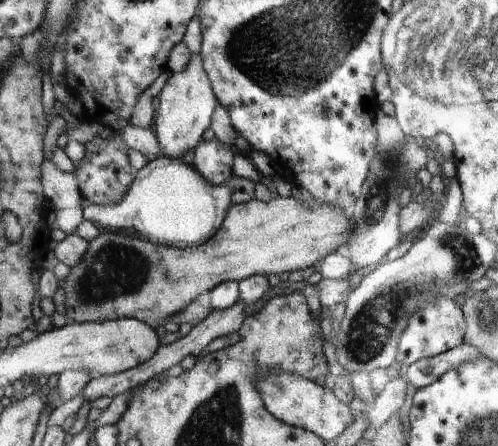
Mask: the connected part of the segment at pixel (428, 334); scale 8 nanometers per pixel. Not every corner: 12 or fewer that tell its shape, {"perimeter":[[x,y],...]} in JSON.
{"perimeter":[[440,296],[414,316],[396,365],[427,359],[466,342],[456,301]]}

